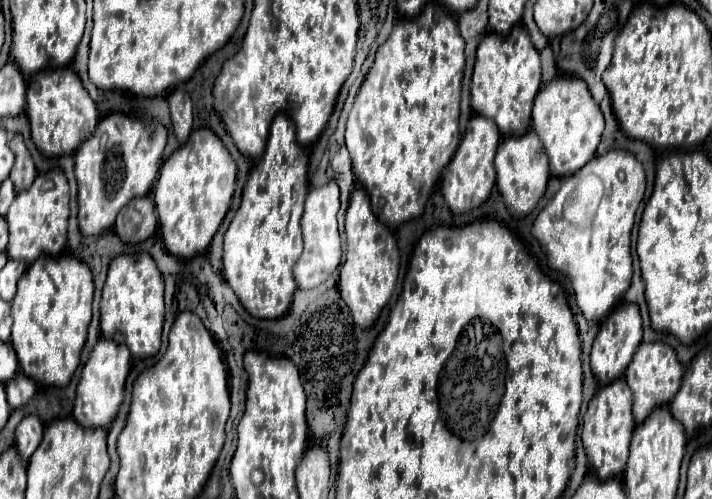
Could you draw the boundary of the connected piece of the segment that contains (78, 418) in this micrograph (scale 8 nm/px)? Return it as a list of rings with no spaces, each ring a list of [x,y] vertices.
[[[99,338],[87,364],[83,366],[81,380],[77,386],[73,418],[81,428],[109,428],[109,424],[117,418],[119,408],[125,400],[125,380],[129,374],[129,360],[131,356],[127,348],[123,348],[123,344],[117,346],[113,340]]]

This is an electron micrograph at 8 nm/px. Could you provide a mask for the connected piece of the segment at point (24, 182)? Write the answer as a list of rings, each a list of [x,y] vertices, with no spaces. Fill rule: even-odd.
[[[15,134],[15,136],[11,138],[9,148],[11,148],[13,154],[15,154],[15,166],[13,166],[13,170],[11,170],[11,180],[13,180],[13,184],[15,184],[15,192],[23,192],[23,190],[27,190],[27,188],[33,184],[33,180],[35,180],[35,176],[37,176],[37,170],[35,170],[35,164],[33,164],[33,160],[31,160],[29,150],[27,150],[25,144],[23,144],[21,134]]]

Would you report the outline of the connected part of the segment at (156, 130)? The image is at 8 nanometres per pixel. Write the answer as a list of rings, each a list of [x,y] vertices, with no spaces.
[[[111,114],[103,118],[89,140],[75,152],[75,178],[79,184],[79,230],[83,236],[101,236],[115,224],[119,210],[133,198],[145,196],[161,168],[167,128],[157,122]]]

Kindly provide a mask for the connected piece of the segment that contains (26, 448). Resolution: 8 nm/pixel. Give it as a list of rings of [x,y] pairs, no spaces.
[[[27,416],[21,420],[21,424],[17,426],[17,452],[23,460],[29,460],[31,454],[37,450],[37,446],[41,444],[41,438],[43,438],[43,422],[37,418],[37,416]]]

